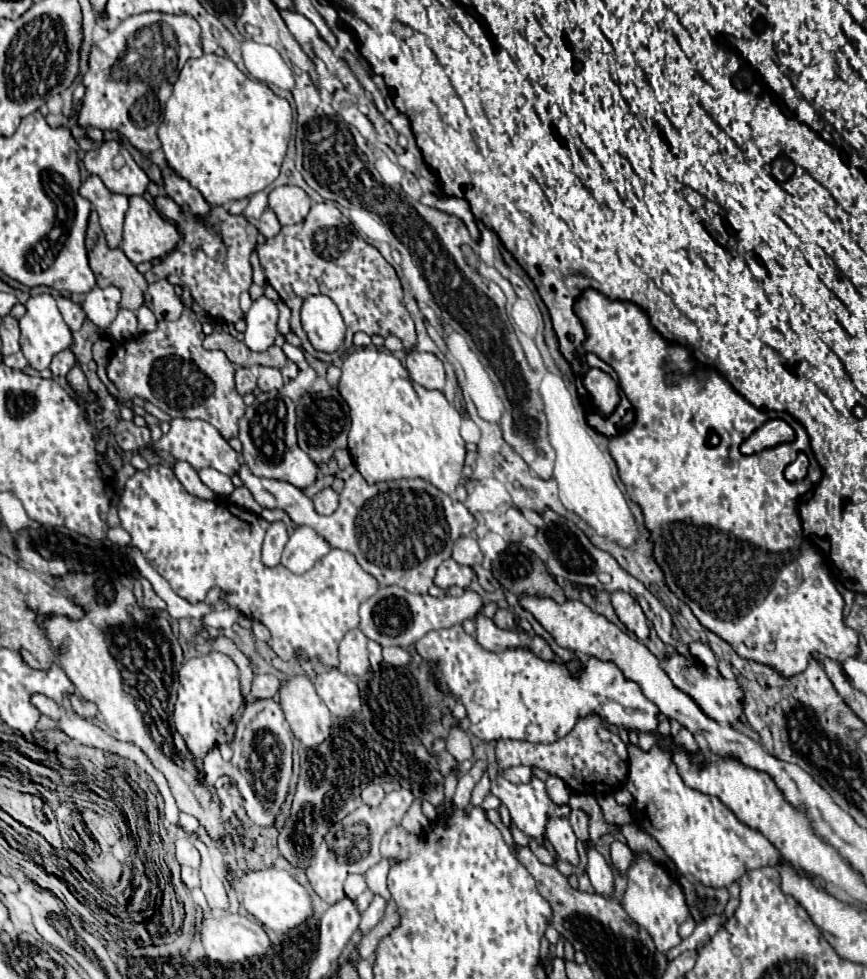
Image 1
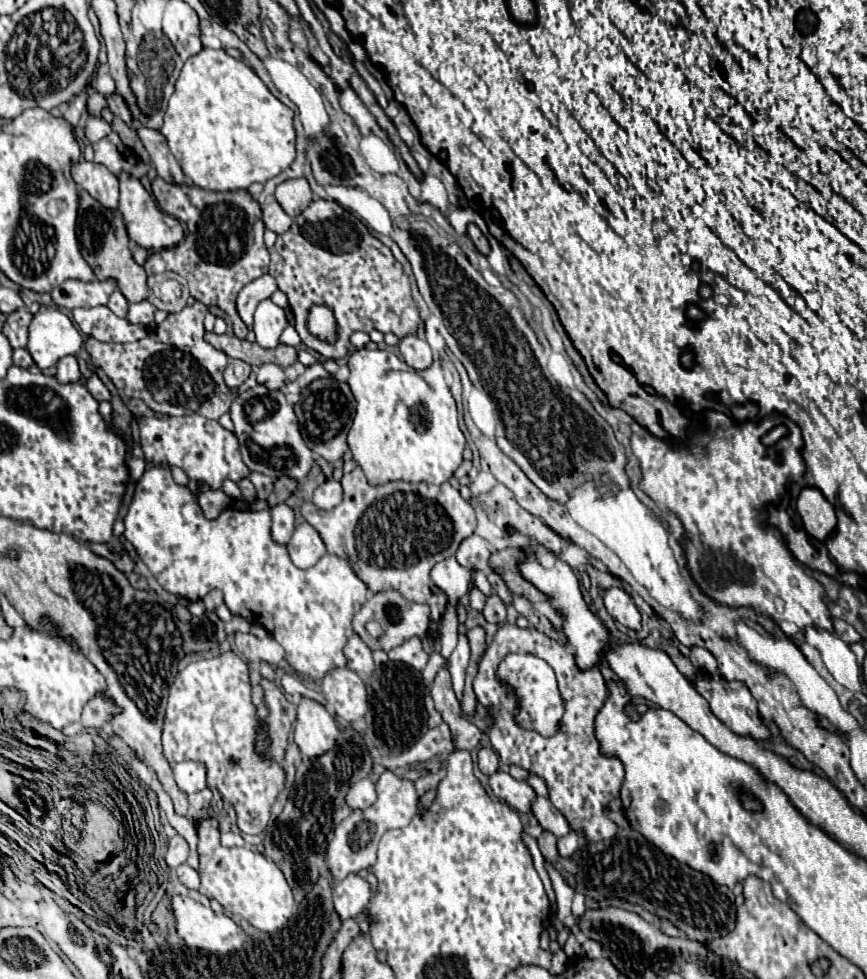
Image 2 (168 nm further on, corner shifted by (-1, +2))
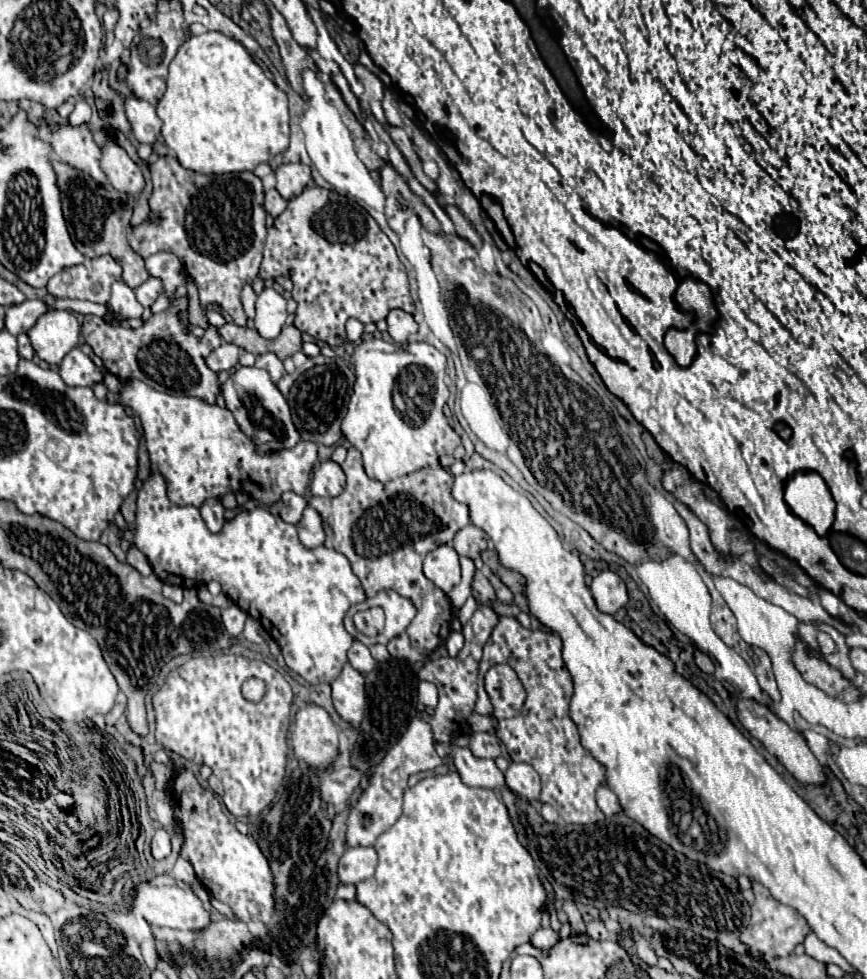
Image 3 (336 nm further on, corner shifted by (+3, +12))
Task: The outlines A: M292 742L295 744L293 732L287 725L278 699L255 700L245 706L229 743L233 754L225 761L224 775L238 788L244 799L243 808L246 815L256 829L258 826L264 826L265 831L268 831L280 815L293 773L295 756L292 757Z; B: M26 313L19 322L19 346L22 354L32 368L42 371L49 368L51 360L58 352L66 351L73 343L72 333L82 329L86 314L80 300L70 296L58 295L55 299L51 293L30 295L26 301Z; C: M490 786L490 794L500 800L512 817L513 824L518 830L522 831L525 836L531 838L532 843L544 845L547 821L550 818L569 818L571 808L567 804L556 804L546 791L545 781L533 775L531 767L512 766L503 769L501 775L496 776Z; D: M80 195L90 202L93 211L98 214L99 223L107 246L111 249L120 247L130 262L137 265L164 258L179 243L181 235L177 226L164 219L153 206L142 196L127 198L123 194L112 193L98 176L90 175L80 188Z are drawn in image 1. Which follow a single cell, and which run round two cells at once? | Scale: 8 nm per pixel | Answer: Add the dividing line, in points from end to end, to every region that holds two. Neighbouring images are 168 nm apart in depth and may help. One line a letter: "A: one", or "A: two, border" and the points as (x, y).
A: one
B: two, border (57, 299), (57, 310), (65, 325), (72, 332)
C: two, border (501, 775), (513, 783), (522, 783), (533, 775)
D: two, border (129, 199), (123, 219), (122, 239), (119, 246)

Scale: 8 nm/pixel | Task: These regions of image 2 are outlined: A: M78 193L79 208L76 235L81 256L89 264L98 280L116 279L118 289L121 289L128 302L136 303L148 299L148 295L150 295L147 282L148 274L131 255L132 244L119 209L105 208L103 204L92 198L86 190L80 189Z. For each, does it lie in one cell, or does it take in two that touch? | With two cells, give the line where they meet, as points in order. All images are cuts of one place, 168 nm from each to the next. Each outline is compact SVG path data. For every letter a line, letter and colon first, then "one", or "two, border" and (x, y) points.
A: one

